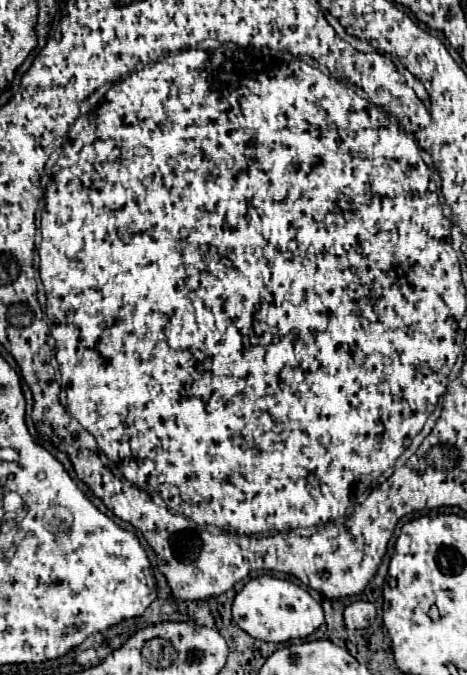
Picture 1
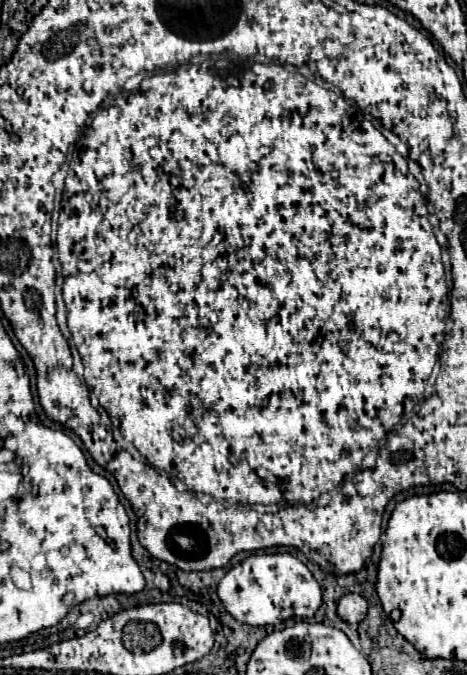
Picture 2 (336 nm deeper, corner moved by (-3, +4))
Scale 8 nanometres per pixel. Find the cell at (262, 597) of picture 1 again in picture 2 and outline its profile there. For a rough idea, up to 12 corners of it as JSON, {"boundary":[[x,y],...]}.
{"boundary":[[289,552],[253,554],[217,586],[247,626],[313,618],[321,588]]}

